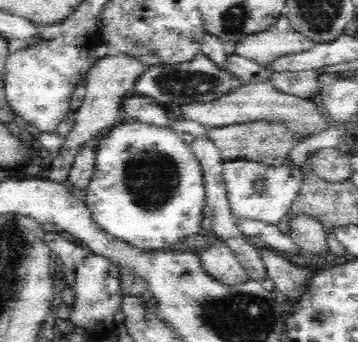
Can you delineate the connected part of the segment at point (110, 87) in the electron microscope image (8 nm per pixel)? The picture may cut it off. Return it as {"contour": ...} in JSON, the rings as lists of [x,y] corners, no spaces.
{"contour":[[[110,53],[107,57],[99,59],[98,62],[86,74],[84,85],[86,94],[81,106],[75,112],[75,120],[71,130],[64,138],[63,144],[58,148],[57,155],[46,167],[46,171],[40,175],[47,182],[57,182],[65,185],[69,180],[69,172],[78,152],[83,144],[87,144],[103,128],[113,127],[119,112],[125,107],[126,99],[136,95],[134,87],[137,79],[145,72],[144,66],[131,58],[128,54]]]}

